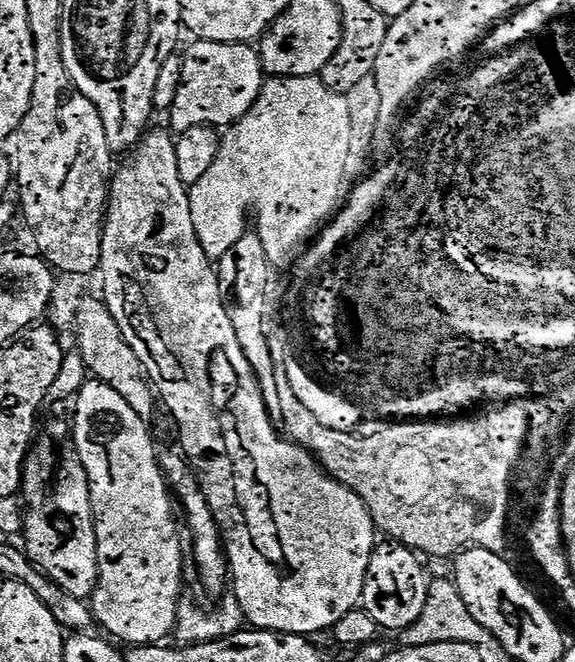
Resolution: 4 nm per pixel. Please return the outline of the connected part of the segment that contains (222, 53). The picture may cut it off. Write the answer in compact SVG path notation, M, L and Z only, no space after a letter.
M196 40L193 45L188 53L183 53L184 81L170 109L171 127L180 134L191 127L235 124L252 109L266 83L260 53L251 43L223 44Z

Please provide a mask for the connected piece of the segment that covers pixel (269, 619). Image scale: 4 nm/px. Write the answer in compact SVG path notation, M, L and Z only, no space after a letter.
M266 456L252 458L254 476L250 478L254 478L254 494L238 486L240 482L236 480L232 462L222 468L224 472L214 472L212 482L202 478L208 476L206 470L194 468L194 471L222 529L230 580L234 588L236 584L234 599L245 621L253 629L272 632L303 633L306 628L332 630L344 615L356 610L361 603L368 567L378 543L378 529L360 493L333 479L317 459L296 460L294 466L290 460L282 460L284 458L276 460Z

